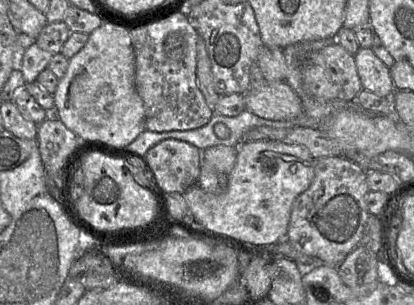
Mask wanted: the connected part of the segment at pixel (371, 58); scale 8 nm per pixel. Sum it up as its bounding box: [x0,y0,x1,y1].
[354,48,396,97]

